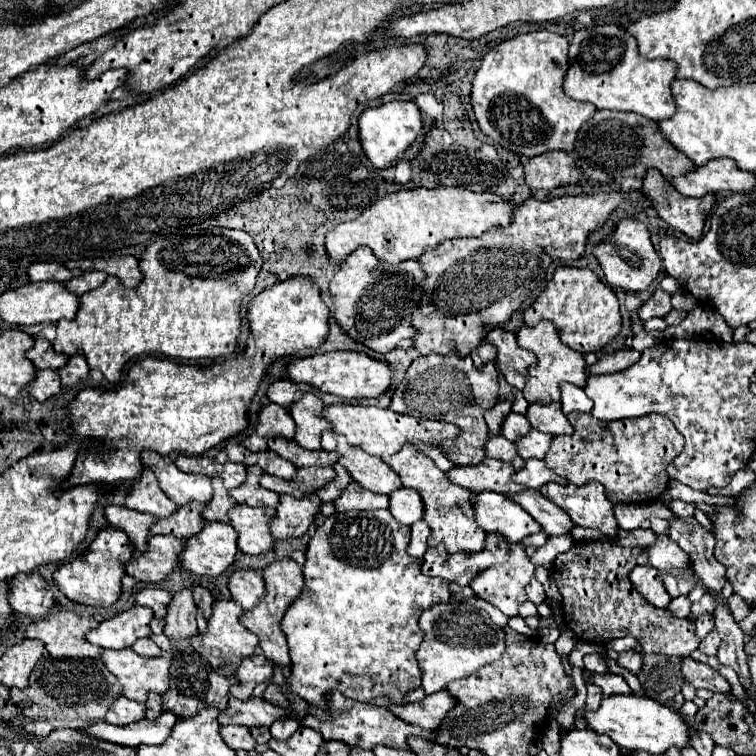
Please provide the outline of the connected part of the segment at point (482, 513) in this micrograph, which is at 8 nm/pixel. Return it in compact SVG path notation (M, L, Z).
M497 492L473 494L473 512L477 514L477 524L481 530L497 530L509 542L519 542L525 536L541 530L541 526L529 514L525 514L519 504Z

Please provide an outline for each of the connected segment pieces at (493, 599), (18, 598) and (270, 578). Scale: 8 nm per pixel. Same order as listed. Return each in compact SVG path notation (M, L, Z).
M511 544L511 554L499 568L487 568L469 584L477 598L493 604L505 616L515 616L519 606L527 600L525 586L533 578L535 566L531 564L521 544Z
M37 570L33 574L15 574L13 580L9 580L7 584L9 584L9 604L15 612L41 618L55 604L55 598L47 582L39 576Z
M283 558L283 560L275 560L269 566L263 568L263 578L265 578L265 598L261 598L261 606L255 606L253 610L243 610L241 614L241 624L251 630L257 638L259 638L259 648L263 650L263 654L273 660L283 664L283 668L287 670L291 660L289 660L289 650L287 650L287 640L285 634L281 630L281 618L287 610L287 606L301 594L303 590L303 572L301 566L291 560L291 558Z

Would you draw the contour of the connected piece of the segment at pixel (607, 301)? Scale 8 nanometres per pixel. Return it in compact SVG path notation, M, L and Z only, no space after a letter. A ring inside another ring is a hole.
M557 266L545 290L523 312L523 324L533 326L539 320L553 322L561 342L565 342L569 348L581 354L601 350L621 330L621 314L615 292L609 286L605 286L599 280L599 276L593 274L589 268L575 266Z

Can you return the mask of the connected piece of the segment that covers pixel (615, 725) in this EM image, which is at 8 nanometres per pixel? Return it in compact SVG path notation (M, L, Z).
M613 694L603 696L597 710L577 710L575 718L585 718L589 730L597 734L607 734L621 750L645 750L649 754L663 754L669 746L689 746L689 724L683 716L669 706L661 706L653 698L635 696L635 694Z

